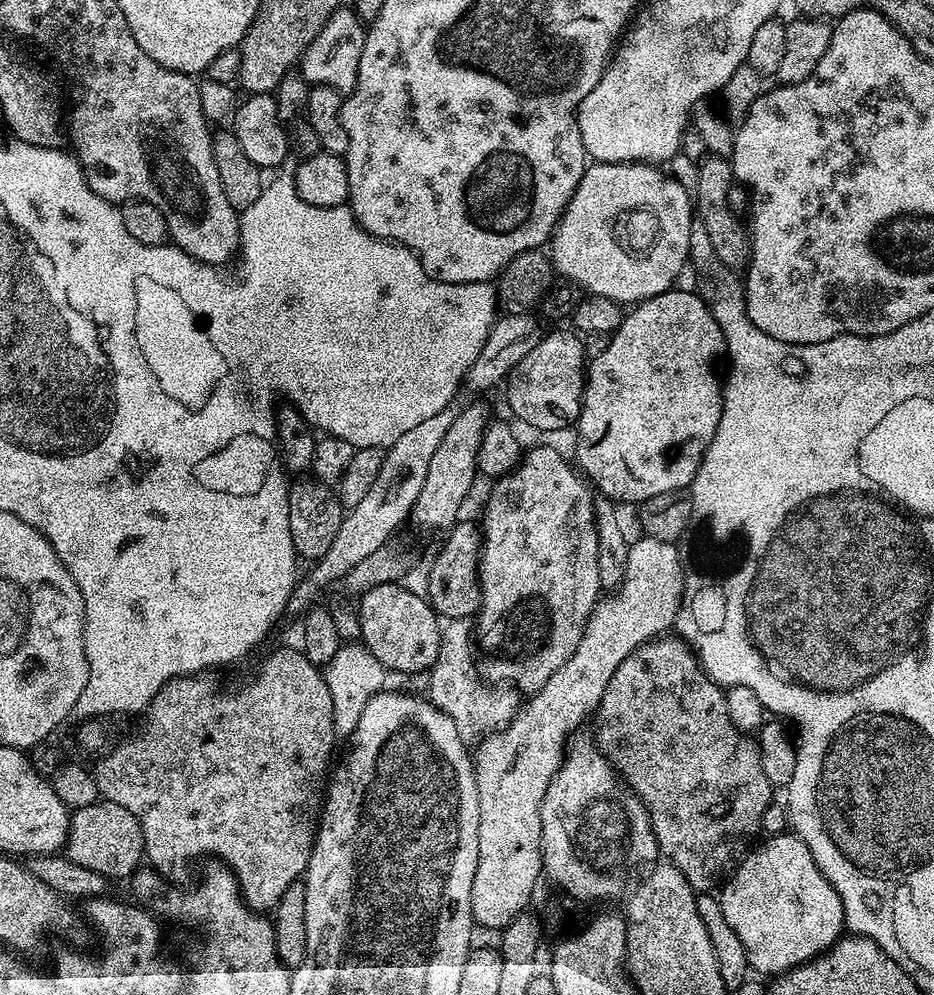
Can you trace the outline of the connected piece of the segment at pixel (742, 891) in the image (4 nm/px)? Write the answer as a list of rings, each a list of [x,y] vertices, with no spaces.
[[[795,834],[769,835],[764,841],[766,841],[765,844],[757,843],[736,865],[736,871],[728,877],[726,883],[719,889],[718,899],[722,906],[722,914],[726,914],[726,922],[730,922],[734,934],[738,934],[738,938],[742,938],[742,946],[746,946],[749,969],[753,973],[761,972],[762,975],[768,976],[767,978],[775,978],[781,972],[788,972],[792,968],[797,968],[799,964],[805,964],[807,960],[815,960],[817,956],[824,955],[840,939],[846,925],[844,911],[842,910],[842,898],[838,898],[838,890],[834,890],[834,886],[830,886],[830,882],[826,882],[826,874],[822,874],[822,870],[818,870],[818,862],[814,862],[814,854],[810,854],[806,842],[802,842]]]

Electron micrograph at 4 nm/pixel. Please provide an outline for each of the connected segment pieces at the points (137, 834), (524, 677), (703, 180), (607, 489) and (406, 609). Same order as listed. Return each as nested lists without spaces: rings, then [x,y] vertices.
[[[103,798],[95,800],[90,806],[75,809],[68,821],[66,855],[78,862],[78,866],[86,866],[110,882],[124,880],[128,875],[129,879],[145,859],[144,839],[138,818],[134,818],[130,810],[118,806],[118,802]]]
[[[532,448],[523,453],[519,464],[506,476],[499,477],[488,496],[488,505],[484,508],[484,524],[482,523],[482,543],[480,545],[480,562],[478,575],[480,578],[480,611],[478,623],[474,628],[474,640],[484,652],[496,652],[493,656],[480,656],[478,668],[483,679],[488,682],[505,680],[517,693],[531,694],[542,690],[550,678],[578,650],[578,642],[584,633],[586,622],[594,610],[596,601],[601,599],[602,589],[598,582],[598,530],[596,529],[596,506],[594,492],[586,483],[585,477],[556,448]]]
[[[708,154],[698,164],[698,182],[694,189],[694,208],[698,213],[698,223],[710,237],[716,259],[729,270],[743,269],[751,259],[751,237],[747,227],[740,222],[740,216],[732,209],[728,195],[732,192],[734,177],[732,161],[727,156]]]
[[[669,290],[658,294],[649,300],[643,300],[641,304],[635,305],[625,315],[620,329],[611,333],[612,341],[602,354],[598,354],[596,360],[591,361],[586,368],[586,379],[584,381],[584,403],[580,410],[580,418],[575,425],[576,432],[576,460],[579,471],[594,485],[595,491],[601,497],[613,502],[625,500],[633,506],[654,498],[658,494],[667,492],[678,492],[687,489],[696,477],[698,466],[710,446],[710,442],[716,436],[718,422],[722,418],[722,406],[724,405],[724,389],[722,387],[722,376],[716,373],[716,363],[721,363],[726,352],[724,335],[714,318],[711,307],[703,295],[692,292],[676,292]]]
[[[403,583],[375,584],[370,590],[366,590],[358,600],[360,614],[360,640],[363,647],[367,648],[378,662],[389,673],[392,672],[421,672],[427,673],[433,662],[438,658],[438,646],[440,645],[441,621],[431,604],[423,595],[415,596],[408,588],[403,588]]]

